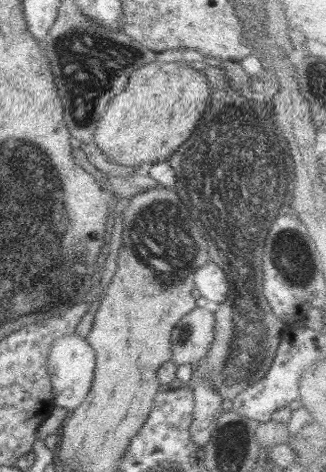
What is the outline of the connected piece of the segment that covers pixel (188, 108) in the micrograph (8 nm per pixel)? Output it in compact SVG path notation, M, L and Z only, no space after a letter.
M154 61L143 65L130 75L125 88L115 95L107 105L107 113L100 118L94 134L94 144L114 164L134 168L145 168L156 161L166 161L192 135L202 113L208 107L213 85L202 72L188 66L188 62L166 63Z

